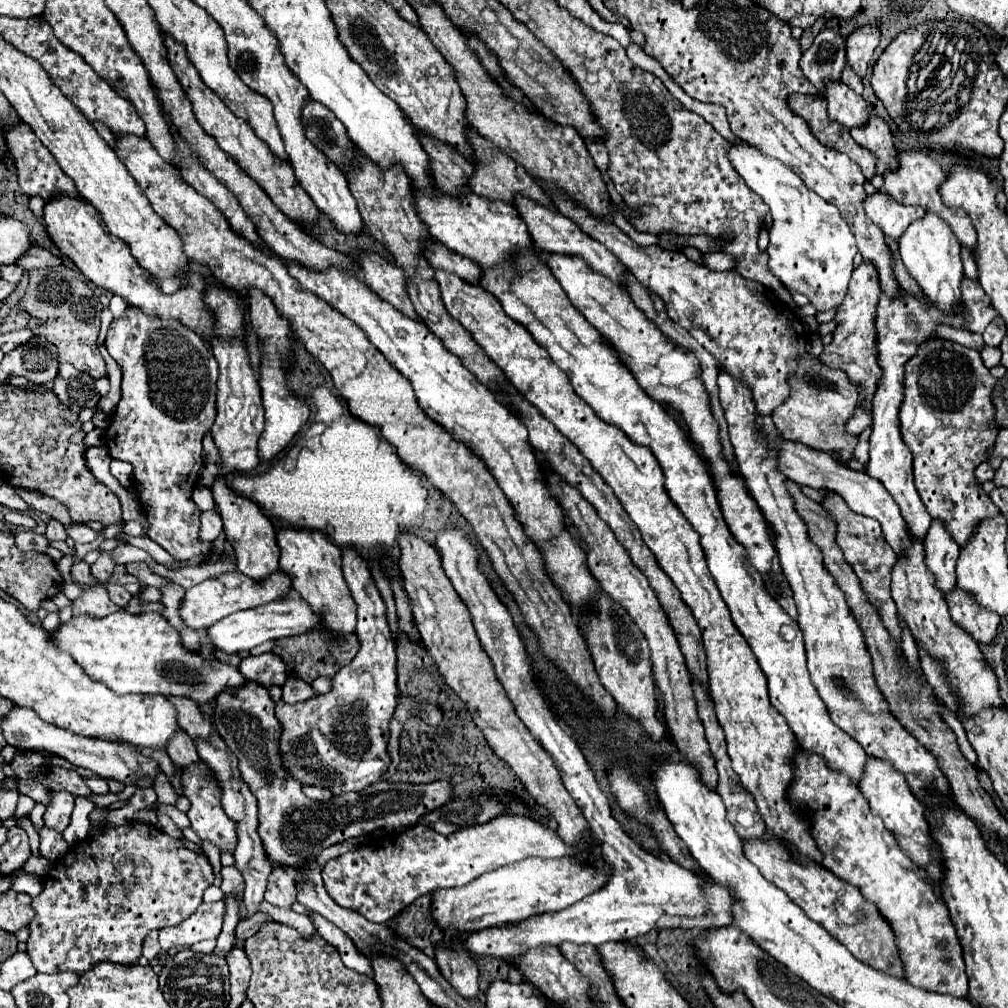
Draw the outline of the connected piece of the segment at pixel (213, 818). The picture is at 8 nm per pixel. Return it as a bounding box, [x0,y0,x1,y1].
[183,762,237,852]

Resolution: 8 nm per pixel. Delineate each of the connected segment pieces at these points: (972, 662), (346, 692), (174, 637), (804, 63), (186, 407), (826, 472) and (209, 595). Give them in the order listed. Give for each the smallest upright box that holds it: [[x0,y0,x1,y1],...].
[[891,532,1003,714],[275,550,397,796],[55,610,245,706],[799,28,845,90],[105,306,217,560],[757,416,909,556],[179,570,293,630]]

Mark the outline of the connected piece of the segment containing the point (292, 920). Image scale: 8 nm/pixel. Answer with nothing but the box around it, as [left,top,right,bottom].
[257,900,315,936]

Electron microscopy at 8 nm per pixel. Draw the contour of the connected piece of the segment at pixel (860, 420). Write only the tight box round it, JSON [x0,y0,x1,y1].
[847,404,873,434]

